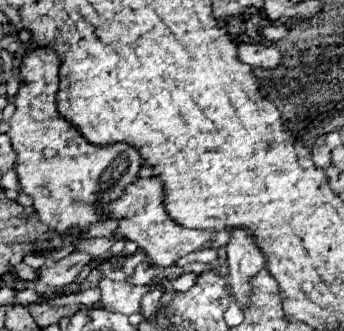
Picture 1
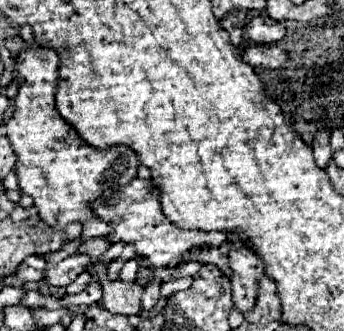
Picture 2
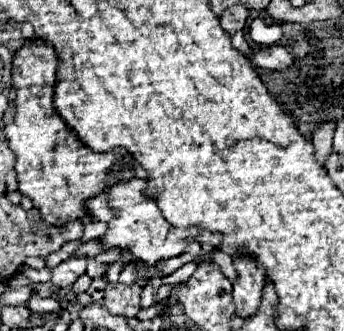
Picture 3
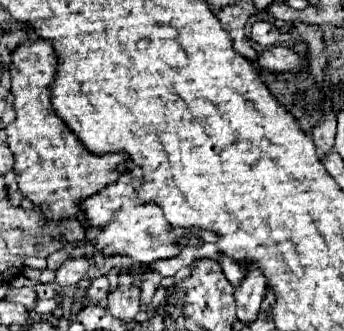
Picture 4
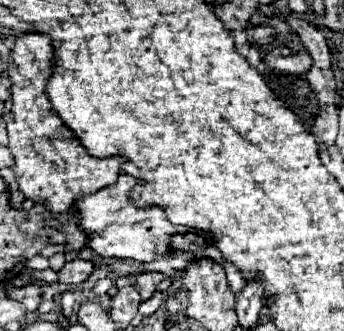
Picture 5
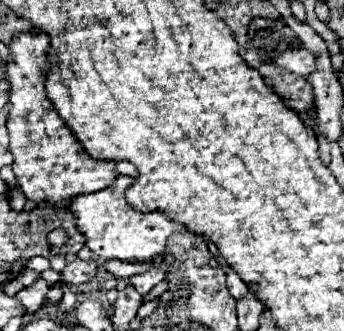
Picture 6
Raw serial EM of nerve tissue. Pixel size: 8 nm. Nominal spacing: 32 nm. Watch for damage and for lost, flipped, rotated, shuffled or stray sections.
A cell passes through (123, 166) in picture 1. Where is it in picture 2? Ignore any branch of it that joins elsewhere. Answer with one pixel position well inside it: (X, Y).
(65, 176)

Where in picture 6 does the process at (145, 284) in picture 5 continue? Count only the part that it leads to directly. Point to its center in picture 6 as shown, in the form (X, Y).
(147, 282)

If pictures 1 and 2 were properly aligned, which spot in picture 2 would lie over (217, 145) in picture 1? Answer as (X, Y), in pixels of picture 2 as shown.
(217, 145)

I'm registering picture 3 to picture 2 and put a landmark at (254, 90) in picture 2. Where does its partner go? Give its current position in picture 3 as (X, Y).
(254, 90)

